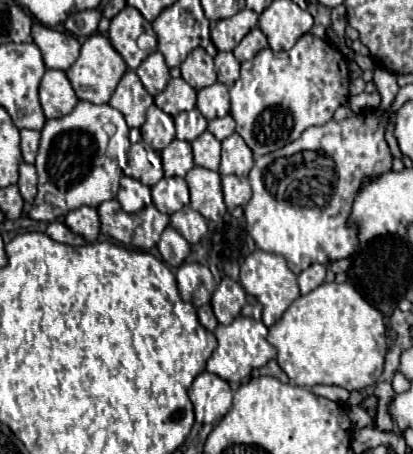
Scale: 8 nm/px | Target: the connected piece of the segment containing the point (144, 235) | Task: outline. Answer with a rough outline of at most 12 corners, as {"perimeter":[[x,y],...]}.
{"perimeter":[[153,204],[125,214],[99,206],[105,236],[139,250],[157,246],[169,216]]}

